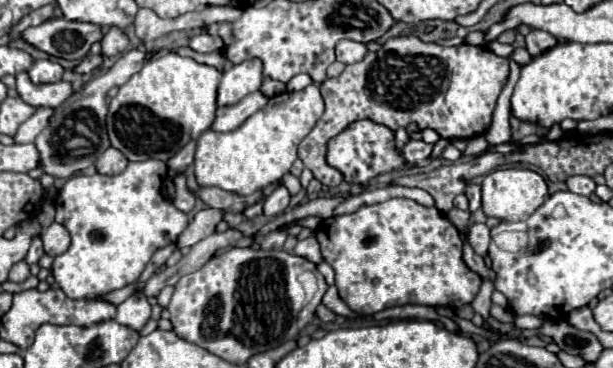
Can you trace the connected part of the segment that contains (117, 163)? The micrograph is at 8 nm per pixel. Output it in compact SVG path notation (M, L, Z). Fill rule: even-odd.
M109 147L99 159L97 159L97 171L103 173L103 175L115 175L115 173L121 173L125 167L127 167L127 159L125 155L119 151L119 149L113 149Z

